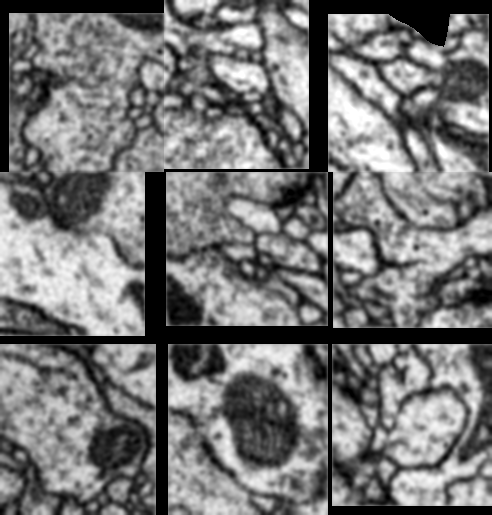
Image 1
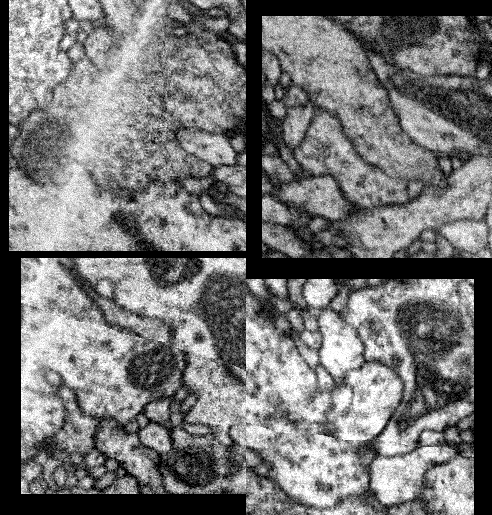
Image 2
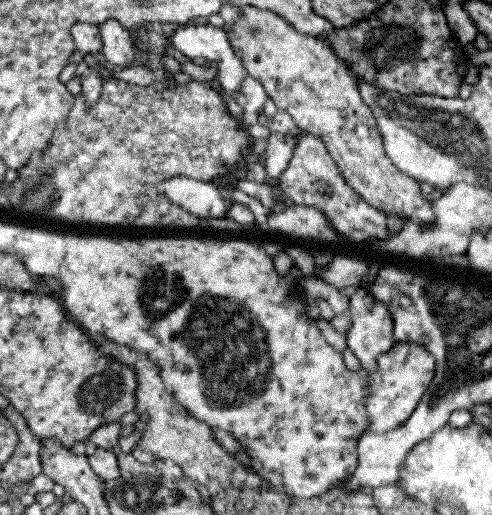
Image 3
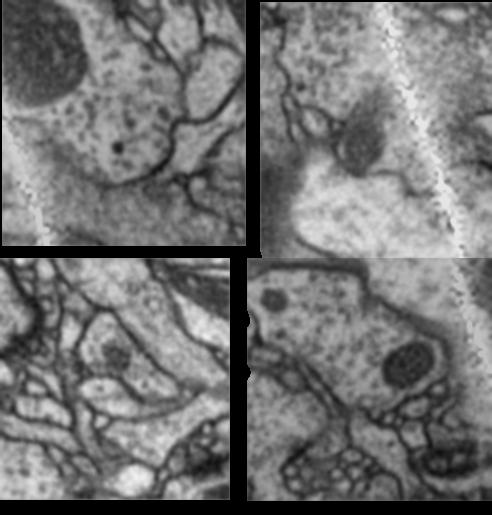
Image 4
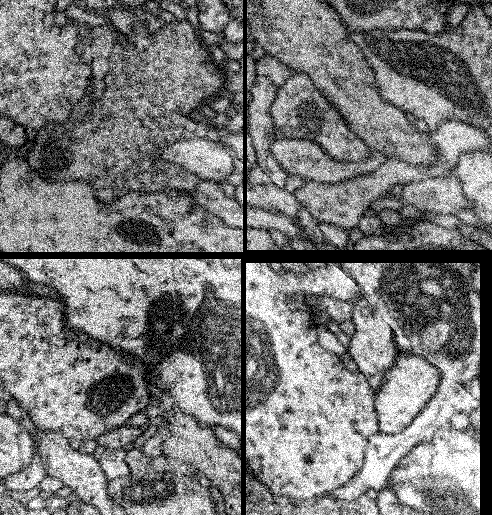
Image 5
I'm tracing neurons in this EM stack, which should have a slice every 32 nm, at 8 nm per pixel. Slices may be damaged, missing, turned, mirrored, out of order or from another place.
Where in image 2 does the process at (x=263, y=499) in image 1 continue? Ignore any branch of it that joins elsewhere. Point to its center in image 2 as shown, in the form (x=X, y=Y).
(x=249, y=460)

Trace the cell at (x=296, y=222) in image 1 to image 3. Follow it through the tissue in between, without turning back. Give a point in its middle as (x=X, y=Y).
(x=240, y=214)

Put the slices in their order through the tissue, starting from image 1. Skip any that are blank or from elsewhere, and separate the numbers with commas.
1, 2, 3, 4, 5

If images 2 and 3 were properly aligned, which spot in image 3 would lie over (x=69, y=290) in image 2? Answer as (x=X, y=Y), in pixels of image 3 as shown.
(x=58, y=324)

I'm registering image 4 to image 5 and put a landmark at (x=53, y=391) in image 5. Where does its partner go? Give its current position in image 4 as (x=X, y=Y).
(x=352, y=363)

